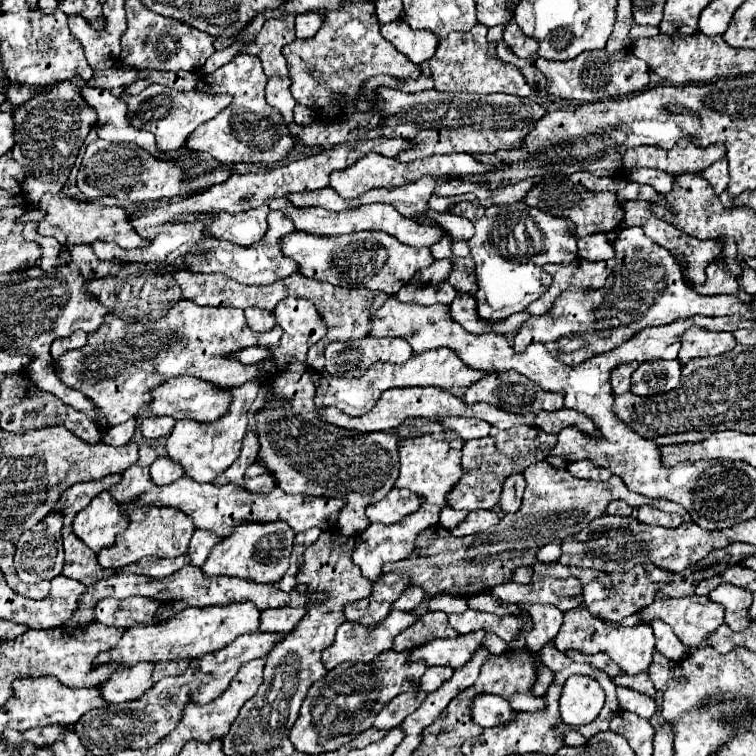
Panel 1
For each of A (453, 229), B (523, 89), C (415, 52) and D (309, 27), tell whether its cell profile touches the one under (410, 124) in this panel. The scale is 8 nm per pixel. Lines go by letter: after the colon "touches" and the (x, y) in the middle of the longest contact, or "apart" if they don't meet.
A: apart
B: touches (480, 93)
C: apart
D: apart

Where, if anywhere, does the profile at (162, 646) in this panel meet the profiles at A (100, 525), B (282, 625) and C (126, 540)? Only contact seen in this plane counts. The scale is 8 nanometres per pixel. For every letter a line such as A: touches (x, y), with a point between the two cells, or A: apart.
A: apart
B: touches (260, 620)
C: apart

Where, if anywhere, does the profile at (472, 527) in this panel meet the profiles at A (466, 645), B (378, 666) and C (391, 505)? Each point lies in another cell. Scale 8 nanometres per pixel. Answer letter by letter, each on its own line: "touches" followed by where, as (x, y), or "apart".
A: apart
B: apart
C: apart

